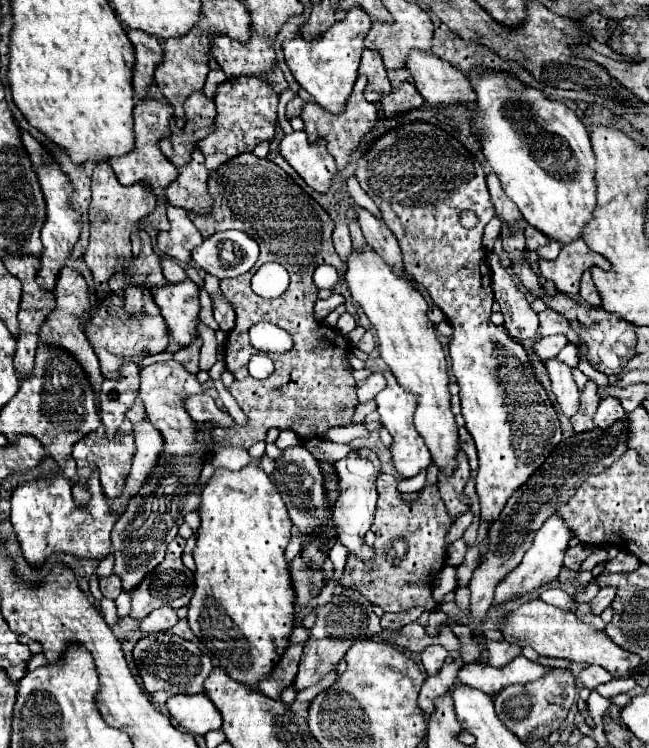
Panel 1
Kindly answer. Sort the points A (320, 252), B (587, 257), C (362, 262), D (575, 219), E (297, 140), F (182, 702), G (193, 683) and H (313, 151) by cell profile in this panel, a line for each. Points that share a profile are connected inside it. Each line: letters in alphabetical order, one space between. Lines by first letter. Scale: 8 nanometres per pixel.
A
B
C
D
E H
F
G

